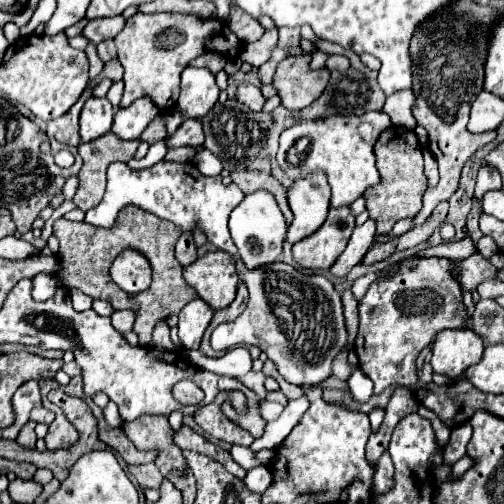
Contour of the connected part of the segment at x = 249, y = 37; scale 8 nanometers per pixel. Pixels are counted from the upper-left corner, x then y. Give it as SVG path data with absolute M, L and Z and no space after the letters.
M232 8L228 18L228 28L238 36L240 42L256 42L266 32L266 28L258 20L252 20L252 16L240 12L238 8Z

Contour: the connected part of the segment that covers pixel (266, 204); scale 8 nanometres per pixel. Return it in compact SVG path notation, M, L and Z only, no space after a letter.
M258 190L244 196L244 200L230 214L230 234L234 244L238 246L240 258L244 260L244 264L248 264L248 268L256 268L260 264L272 264L274 260L278 260L286 228L288 228L286 218L278 208L276 198L266 190Z

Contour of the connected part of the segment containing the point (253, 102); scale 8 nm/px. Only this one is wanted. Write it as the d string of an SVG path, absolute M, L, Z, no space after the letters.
M242 84L242 86L238 88L238 96L236 96L236 98L240 98L240 100L246 102L246 104L250 104L254 110L262 110L264 104L266 104L266 98L262 96L260 88L250 86L250 84Z

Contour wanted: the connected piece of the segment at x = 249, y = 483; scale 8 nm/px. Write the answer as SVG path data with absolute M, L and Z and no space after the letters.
M256 466L256 468L248 470L248 474L244 478L246 488L256 494L262 494L268 488L268 482L272 482L272 478L270 478L268 468L264 468L264 466Z

